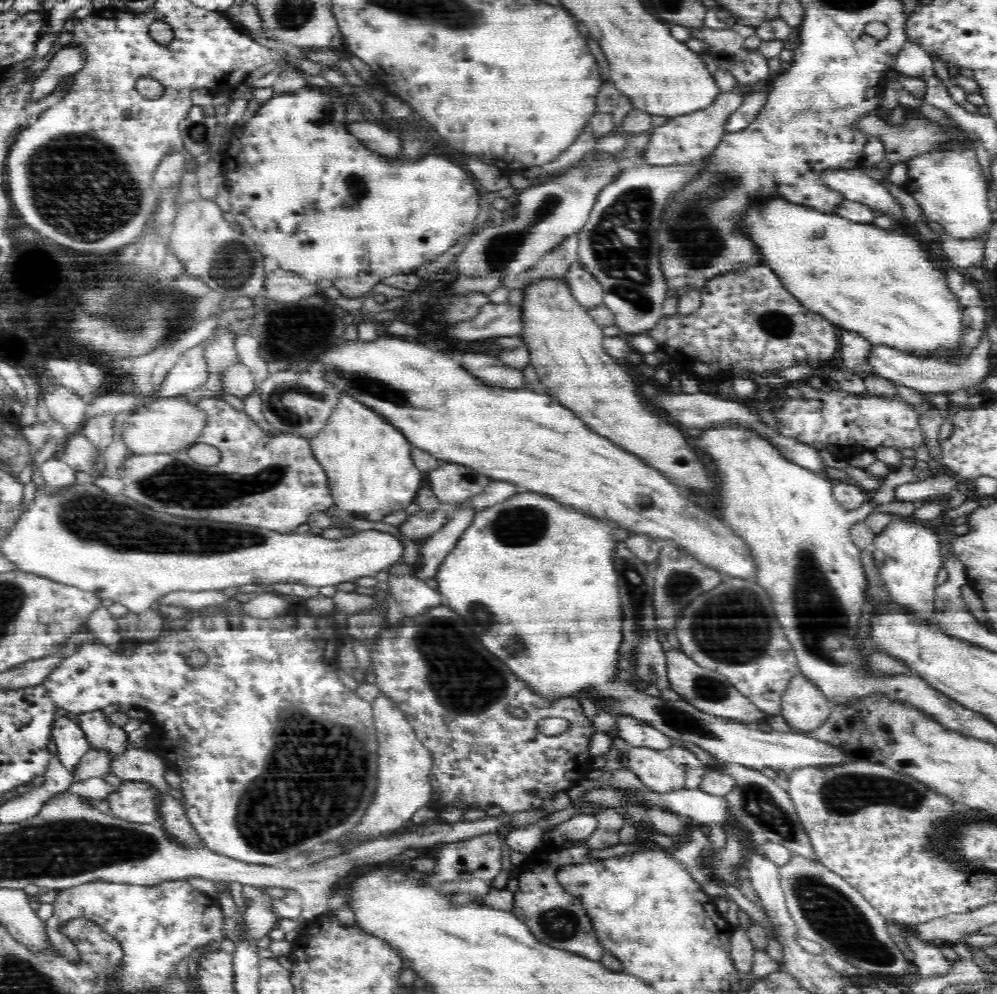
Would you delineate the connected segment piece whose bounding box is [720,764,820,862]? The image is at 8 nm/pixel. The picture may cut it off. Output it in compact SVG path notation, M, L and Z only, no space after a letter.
M721 764L720 770L730 773L736 779L735 790L726 797L730 799L733 818L746 830L752 832L755 844L768 839L772 843L790 849L806 860L810 859L810 862L819 862L820 857L814 851L813 842L810 841L801 818L798 817L796 805L788 792L782 790L775 782L768 780L763 774L744 766Z

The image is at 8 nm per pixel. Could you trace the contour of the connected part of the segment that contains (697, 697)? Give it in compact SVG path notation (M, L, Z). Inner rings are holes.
M671 649L666 654L666 675L670 689L705 713L724 718L738 718L746 722L754 722L758 718L768 716L760 710L746 695L736 689L722 674L715 673L698 666L691 658Z

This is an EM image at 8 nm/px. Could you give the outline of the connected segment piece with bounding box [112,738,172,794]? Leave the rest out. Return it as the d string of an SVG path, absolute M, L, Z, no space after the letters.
M126 738L124 750L112 764L112 772L124 781L149 782L158 787L164 794L172 792L172 787L165 780L166 767L154 753L136 746Z

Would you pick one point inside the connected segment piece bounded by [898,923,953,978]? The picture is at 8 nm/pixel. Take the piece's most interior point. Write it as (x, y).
(928, 959)

